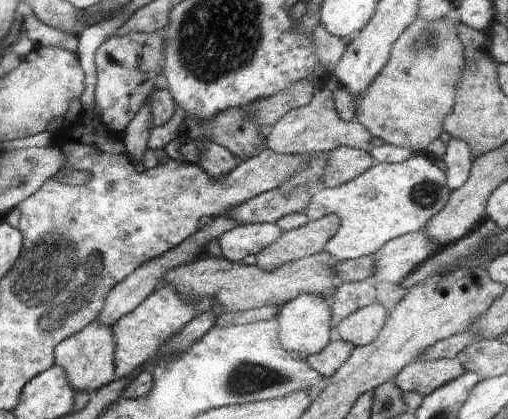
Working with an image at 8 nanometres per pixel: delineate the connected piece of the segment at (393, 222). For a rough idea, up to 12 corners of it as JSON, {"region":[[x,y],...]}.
{"region":[[427,154],[313,191],[333,262],[427,227],[453,190]]}

